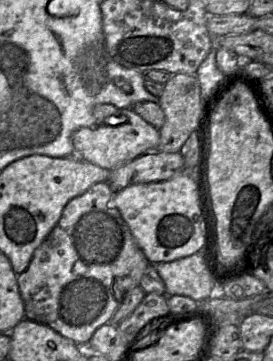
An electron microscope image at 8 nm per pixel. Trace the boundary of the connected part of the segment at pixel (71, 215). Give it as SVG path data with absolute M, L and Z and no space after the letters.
M99 182L64 207L57 224L35 249L28 267L17 274L17 284L24 303L25 317L53 328L78 345L88 345L95 330L111 322L126 294L140 280L149 261L139 247L127 223L112 201L115 190L108 182Z

